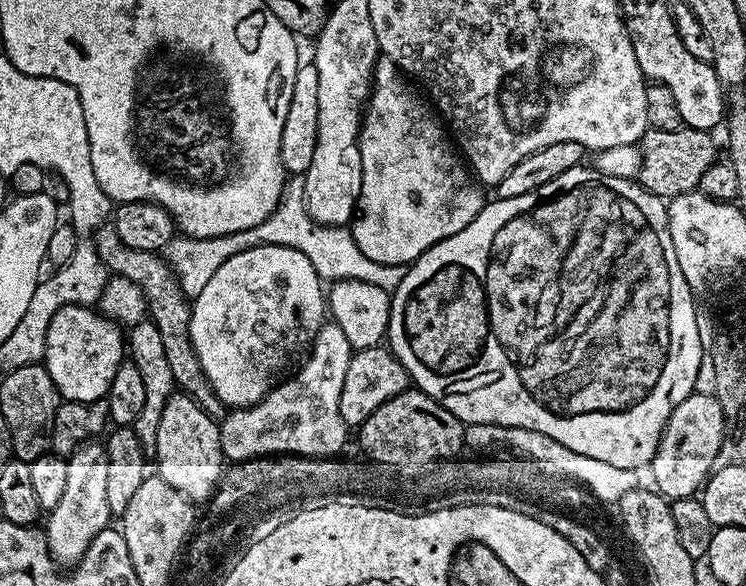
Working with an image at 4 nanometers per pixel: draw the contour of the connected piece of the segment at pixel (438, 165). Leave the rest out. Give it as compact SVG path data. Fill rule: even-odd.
M377 59L372 95L360 126L360 203L350 224L358 250L366 258L405 266L439 240L458 234L486 203L481 185L454 147L441 117L419 91L412 92L408 83L409 77L395 62Z

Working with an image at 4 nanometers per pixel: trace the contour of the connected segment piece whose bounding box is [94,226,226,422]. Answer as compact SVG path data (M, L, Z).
M111 226L98 229L94 243L98 258L111 275L126 278L142 290L144 300L148 304L147 315L152 323L158 326L158 334L162 338L162 346L166 353L166 362L170 365L170 374L174 374L177 389L194 398L194 402L198 402L198 406L206 410L206 414L210 414L212 420L217 422L223 420L226 406L222 398L214 394L214 386L210 386L210 378L206 378L206 370L202 370L202 362L198 362L198 354L190 338L192 306L189 297L180 289L180 283L177 282L172 268L165 262L163 255L146 250L134 250L134 246L126 246L126 242L118 238L118 234Z

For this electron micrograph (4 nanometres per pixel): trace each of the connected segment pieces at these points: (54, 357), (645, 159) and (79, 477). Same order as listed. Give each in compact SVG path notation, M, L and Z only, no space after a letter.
M82 304L62 306L50 318L42 363L65 401L94 402L107 397L118 366L126 360L126 336L120 331L121 325L115 319Z
M682 127L676 132L649 128L638 145L642 154L638 183L661 198L681 196L699 189L702 178L717 163L713 133L702 128Z
M89 442L83 448L76 449L67 457L66 490L62 493L62 502L47 513L48 552L57 565L74 566L86 554L90 542L104 528L109 527L113 519L110 506L106 502L106 450L103 443Z

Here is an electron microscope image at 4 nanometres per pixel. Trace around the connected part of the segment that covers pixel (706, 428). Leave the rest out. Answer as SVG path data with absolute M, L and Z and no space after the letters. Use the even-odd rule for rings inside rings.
M694 391L670 414L660 435L650 471L655 491L669 501L695 497L716 468L718 450L724 441L724 411L713 394Z

